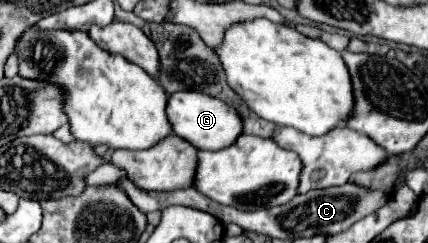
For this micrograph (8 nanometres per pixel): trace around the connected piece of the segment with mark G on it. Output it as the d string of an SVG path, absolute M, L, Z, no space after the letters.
M174 92L168 98L166 116L172 132L198 150L220 150L240 136L240 116L236 116L234 108L212 96L204 96L202 92Z

